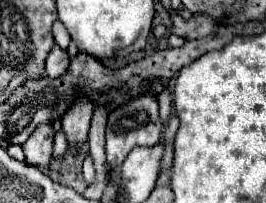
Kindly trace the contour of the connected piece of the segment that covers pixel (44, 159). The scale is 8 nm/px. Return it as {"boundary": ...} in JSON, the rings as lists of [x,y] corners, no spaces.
{"boundary":[[[40,125],[32,133],[30,141],[22,145],[26,163],[36,165],[36,167],[48,167],[52,161],[52,143],[54,143],[52,125]]]}

